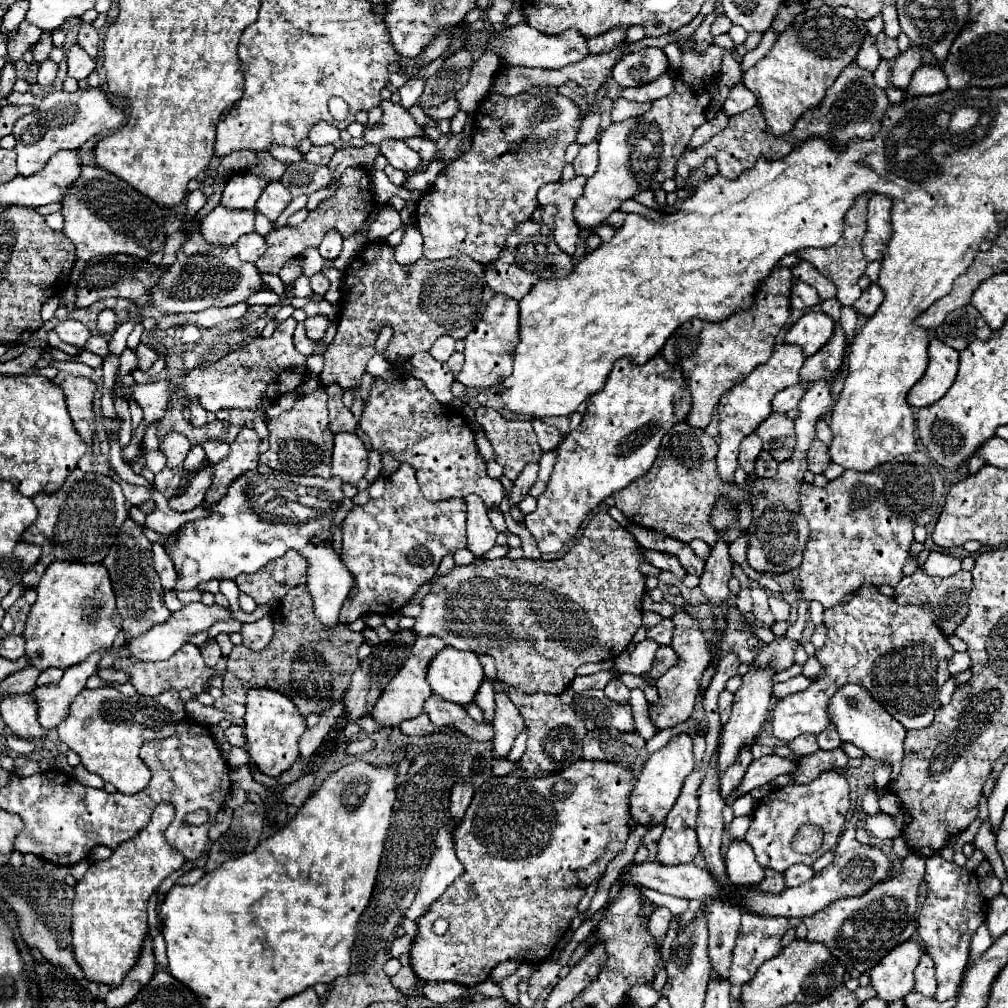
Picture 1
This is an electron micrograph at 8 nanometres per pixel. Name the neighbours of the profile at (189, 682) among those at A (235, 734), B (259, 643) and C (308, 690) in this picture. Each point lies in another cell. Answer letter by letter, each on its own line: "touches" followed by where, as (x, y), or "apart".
A: apart
B: apart
C: touches (226, 664)

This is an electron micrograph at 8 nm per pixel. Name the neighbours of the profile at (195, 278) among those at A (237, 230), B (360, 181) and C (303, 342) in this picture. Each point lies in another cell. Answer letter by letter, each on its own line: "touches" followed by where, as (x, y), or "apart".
A: touches (211, 243)
B: touches (257, 268)
C: apart

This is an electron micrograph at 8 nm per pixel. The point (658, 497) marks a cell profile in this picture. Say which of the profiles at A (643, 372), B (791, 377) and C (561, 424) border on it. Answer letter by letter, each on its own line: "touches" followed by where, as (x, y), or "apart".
A: touches (654, 459)
B: touches (715, 464)
C: apart

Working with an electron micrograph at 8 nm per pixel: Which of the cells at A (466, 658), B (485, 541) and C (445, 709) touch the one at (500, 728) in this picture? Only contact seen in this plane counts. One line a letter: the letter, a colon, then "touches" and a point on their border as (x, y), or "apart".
A: apart
B: apart
C: touches (492, 730)

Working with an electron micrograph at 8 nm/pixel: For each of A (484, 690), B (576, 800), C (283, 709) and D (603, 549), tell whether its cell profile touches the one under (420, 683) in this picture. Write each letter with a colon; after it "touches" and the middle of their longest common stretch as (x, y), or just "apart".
A: apart
B: apart
C: apart
D: touches (434, 635)

